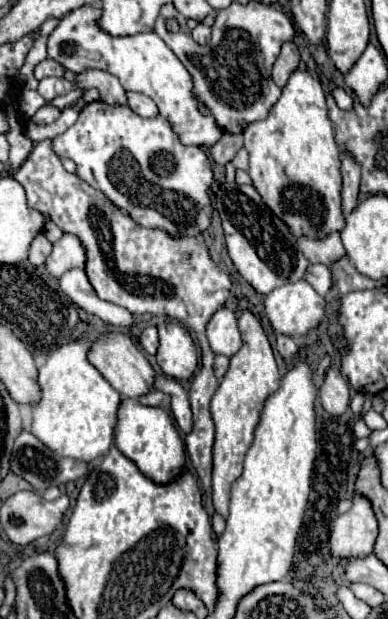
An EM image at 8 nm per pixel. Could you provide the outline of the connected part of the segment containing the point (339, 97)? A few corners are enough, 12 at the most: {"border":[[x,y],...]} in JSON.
{"border":[[336,89],[332,95],[342,111],[352,107],[354,97],[344,89]]}

